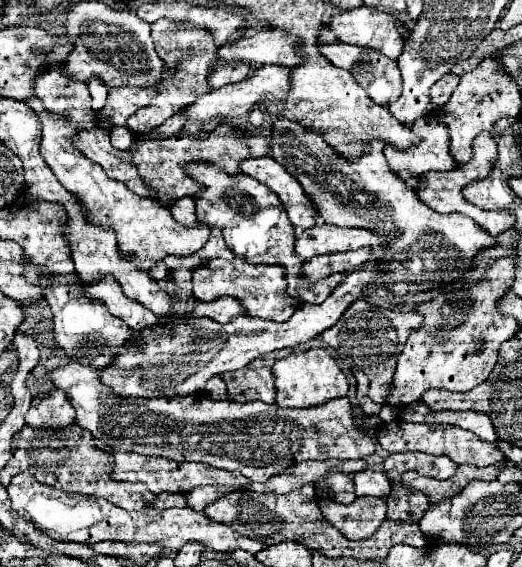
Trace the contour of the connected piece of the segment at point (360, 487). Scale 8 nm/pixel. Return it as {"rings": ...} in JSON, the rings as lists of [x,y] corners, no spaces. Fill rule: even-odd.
{"rings":[[[374,465],[354,473],[354,483],[356,483],[356,495],[358,497],[370,495],[370,497],[382,497],[384,499],[390,493],[388,477],[384,475],[382,469],[374,471]]]}

